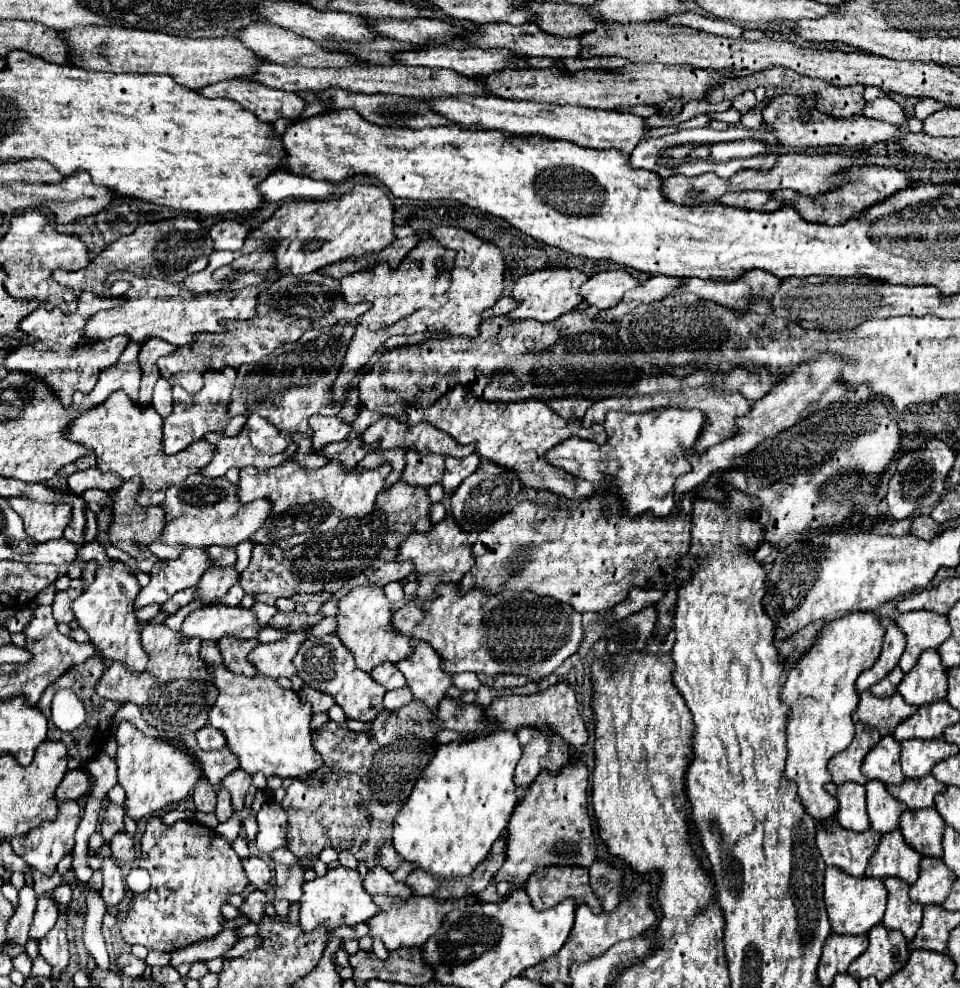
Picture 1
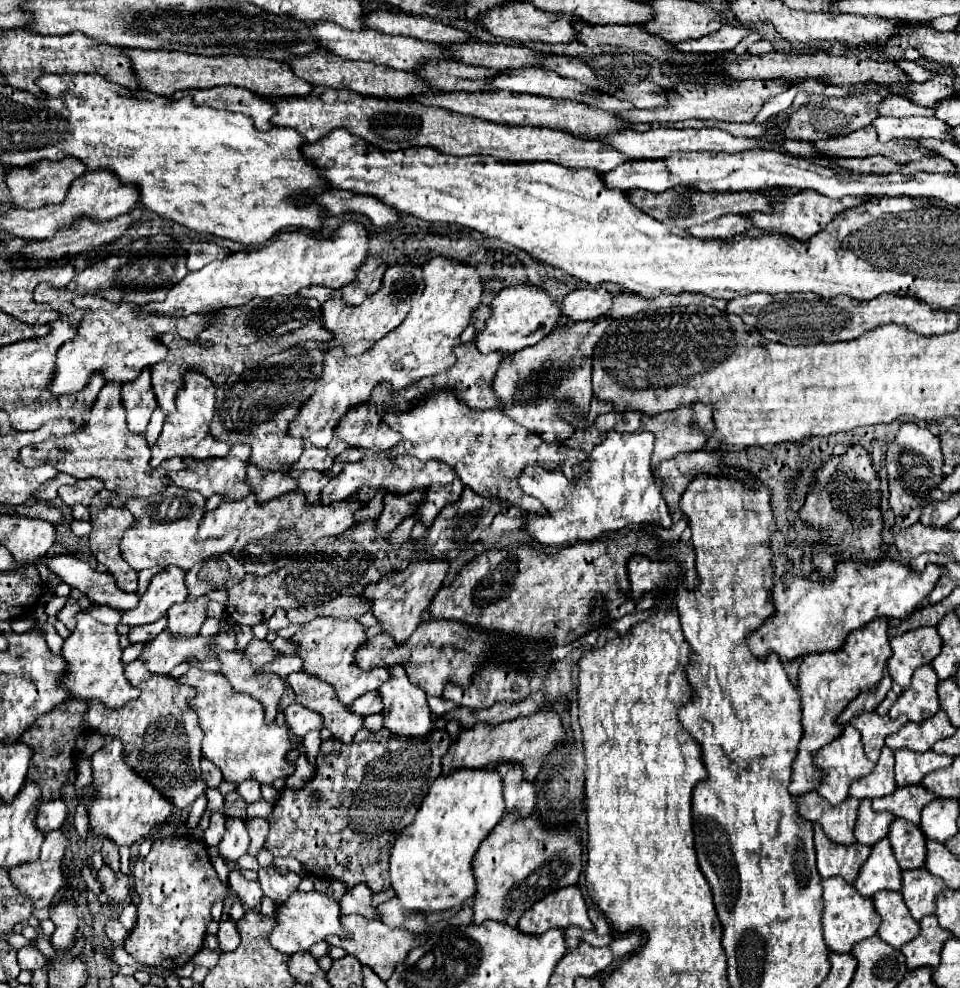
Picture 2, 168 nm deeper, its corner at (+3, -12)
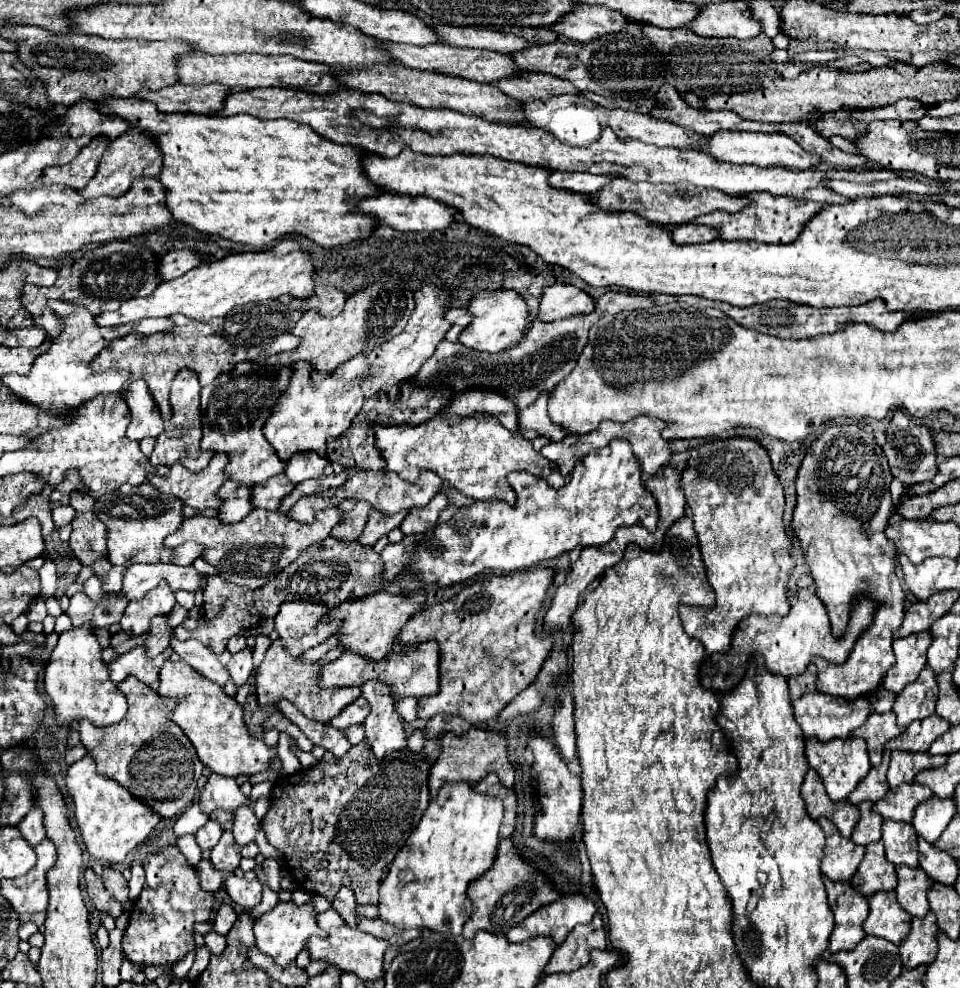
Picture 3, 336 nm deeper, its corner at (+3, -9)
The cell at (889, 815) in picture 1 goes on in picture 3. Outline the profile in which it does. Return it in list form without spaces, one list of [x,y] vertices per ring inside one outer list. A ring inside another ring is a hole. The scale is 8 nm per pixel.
[[[861,802],[859,804],[859,810],[861,810],[861,820],[857,822],[855,830],[853,830],[853,842],[855,844],[873,844],[873,842],[879,842],[881,840],[881,824],[883,824],[883,818],[877,816],[877,812],[871,810],[873,808],[873,802]]]

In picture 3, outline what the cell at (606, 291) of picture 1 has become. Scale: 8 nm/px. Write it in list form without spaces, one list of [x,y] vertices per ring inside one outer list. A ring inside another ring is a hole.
[[[553,284],[543,290],[539,318],[553,322],[561,318],[571,318],[579,314],[589,314],[595,310],[595,300],[571,284]]]

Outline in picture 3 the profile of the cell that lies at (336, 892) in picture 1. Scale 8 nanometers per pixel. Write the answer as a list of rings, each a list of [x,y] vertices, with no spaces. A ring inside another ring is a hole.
[[[293,900],[277,902],[273,910],[259,916],[253,926],[253,932],[255,932],[257,948],[269,954],[279,966],[287,966],[291,960],[295,960],[301,948],[305,948],[305,942],[309,936],[325,936],[325,930],[321,930],[317,924],[317,912],[313,908],[313,902],[299,906]]]

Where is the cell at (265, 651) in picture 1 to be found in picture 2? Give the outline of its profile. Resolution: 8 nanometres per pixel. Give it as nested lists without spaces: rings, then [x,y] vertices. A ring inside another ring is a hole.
[[[223,649],[213,651],[217,655],[217,661],[221,663],[221,675],[229,679],[235,691],[249,693],[253,699],[261,701],[265,705],[267,723],[273,723],[277,715],[277,701],[285,689],[285,679],[271,673],[259,673],[255,667],[249,667],[243,653]]]

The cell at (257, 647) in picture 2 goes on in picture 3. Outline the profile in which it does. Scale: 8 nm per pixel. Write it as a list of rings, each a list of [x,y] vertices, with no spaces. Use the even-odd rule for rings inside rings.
[[[243,648],[241,652],[233,654],[231,662],[227,664],[227,670],[231,674],[231,680],[237,686],[243,686],[251,674],[251,658],[253,658],[253,648]]]

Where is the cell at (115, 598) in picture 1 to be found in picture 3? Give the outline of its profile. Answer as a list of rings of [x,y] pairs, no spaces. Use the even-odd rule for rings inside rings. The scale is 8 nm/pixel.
[[[83,624],[69,632],[61,632],[49,664],[43,674],[45,692],[51,698],[51,706],[57,714],[57,724],[73,724],[81,718],[89,718],[95,726],[107,726],[119,722],[127,712],[127,700],[113,680],[109,680],[109,668],[101,660],[101,646],[91,626]]]

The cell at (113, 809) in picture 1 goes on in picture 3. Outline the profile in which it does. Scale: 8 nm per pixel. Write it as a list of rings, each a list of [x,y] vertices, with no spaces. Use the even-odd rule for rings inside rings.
[[[105,866],[103,868],[103,880],[105,880],[105,888],[123,904],[129,896],[127,880],[123,878],[123,874],[119,870],[113,870],[111,866]]]

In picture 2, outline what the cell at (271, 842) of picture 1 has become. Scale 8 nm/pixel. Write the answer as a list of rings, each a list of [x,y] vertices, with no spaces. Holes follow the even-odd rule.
[[[245,817],[245,827],[247,827],[247,833],[249,833],[249,853],[251,855],[257,855],[257,851],[263,849],[263,843],[265,843],[265,835],[269,831],[269,823],[261,817]]]

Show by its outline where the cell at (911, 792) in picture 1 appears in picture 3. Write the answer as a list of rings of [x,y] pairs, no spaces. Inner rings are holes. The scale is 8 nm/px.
[[[911,782],[911,784],[901,784],[897,788],[891,788],[885,798],[873,804],[873,812],[881,814],[883,818],[889,820],[901,820],[901,822],[911,822],[915,808],[929,800],[933,796],[931,788]]]

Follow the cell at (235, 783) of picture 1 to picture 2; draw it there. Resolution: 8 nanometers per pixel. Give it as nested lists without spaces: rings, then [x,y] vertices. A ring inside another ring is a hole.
[[[227,819],[225,837],[219,843],[219,855],[227,863],[237,861],[243,853],[247,853],[249,835],[245,831],[245,823],[241,819]]]

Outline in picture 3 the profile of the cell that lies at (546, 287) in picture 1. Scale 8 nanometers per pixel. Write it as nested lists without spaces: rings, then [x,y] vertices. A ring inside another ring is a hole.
[[[493,290],[493,292],[479,292],[475,300],[469,304],[469,312],[475,314],[475,320],[461,332],[459,342],[473,350],[485,352],[503,352],[513,344],[519,344],[525,338],[525,328],[529,328],[531,318],[527,310],[527,302],[515,290]]]

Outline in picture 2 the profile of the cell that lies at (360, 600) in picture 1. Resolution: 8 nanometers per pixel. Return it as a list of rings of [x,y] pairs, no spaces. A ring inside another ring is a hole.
[[[317,617],[305,623],[289,641],[299,645],[297,655],[303,659],[303,671],[333,685],[335,695],[343,705],[351,705],[357,697],[369,691],[377,691],[377,687],[385,683],[385,679],[389,679],[389,671],[383,667],[373,669],[369,675],[357,671],[357,663],[353,663],[353,651],[361,647],[361,643],[365,643],[365,627],[357,623],[357,619]]]

